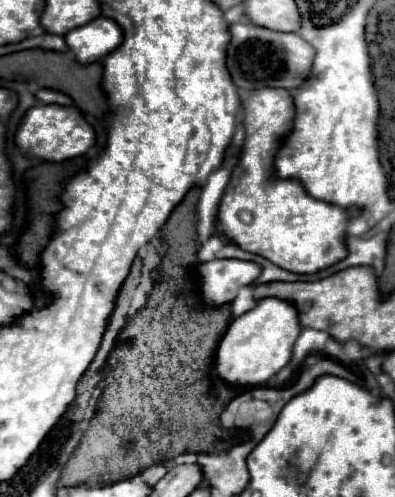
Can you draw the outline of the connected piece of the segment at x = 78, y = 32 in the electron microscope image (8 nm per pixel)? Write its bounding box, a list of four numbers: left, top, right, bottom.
[65,17,123,63]

